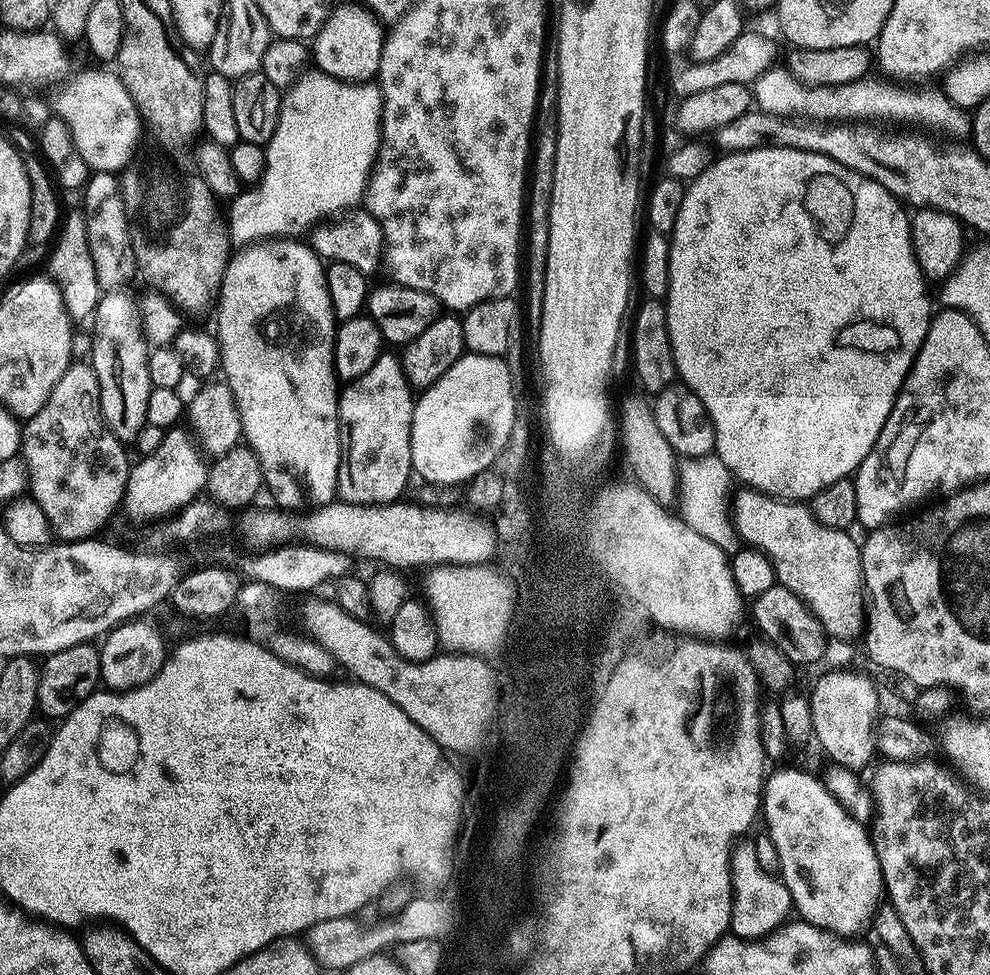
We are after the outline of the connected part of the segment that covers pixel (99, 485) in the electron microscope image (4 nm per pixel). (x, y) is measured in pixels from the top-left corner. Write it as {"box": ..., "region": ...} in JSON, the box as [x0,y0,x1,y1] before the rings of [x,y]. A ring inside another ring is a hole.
{"box":[19,362,130,541],"region":[[[73,362],[66,374],[58,378],[46,406],[38,410],[23,425],[19,455],[26,473],[26,488],[33,500],[42,506],[42,514],[50,522],[53,533],[61,541],[91,540],[108,524],[115,512],[121,511],[128,481],[130,459],[124,453],[125,445],[104,424],[100,409],[100,387],[91,363]]]}

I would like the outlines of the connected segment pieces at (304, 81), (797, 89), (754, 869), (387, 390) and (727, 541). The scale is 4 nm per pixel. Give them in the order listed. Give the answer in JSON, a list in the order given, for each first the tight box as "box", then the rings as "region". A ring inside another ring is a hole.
[{"box":[226,70,383,246],"region":[[[305,70],[296,79],[296,83],[283,93],[280,102],[278,126],[275,127],[274,134],[268,139],[268,143],[264,148],[264,175],[261,176],[259,184],[244,190],[248,192],[241,191],[229,203],[233,204],[229,206],[228,212],[226,208],[229,241],[236,246],[247,246],[265,238],[292,238],[300,234],[303,228],[304,231],[311,229],[315,222],[321,221],[323,218],[328,218],[357,207],[364,199],[364,192],[368,189],[368,177],[372,175],[372,168],[376,165],[376,156],[380,153],[380,119],[382,118],[383,101],[379,87],[375,83],[347,84],[344,80],[334,78],[330,74],[319,70]]]},{"box":[751,66,970,137],"region":[[[784,66],[767,68],[751,85],[755,107],[761,112],[789,118],[807,118],[812,122],[836,122],[832,120],[897,120],[900,124],[917,124],[920,128],[929,128],[932,132],[945,132],[948,136],[967,137],[970,132],[970,116],[936,88],[903,88],[900,84],[891,84],[888,80],[870,80],[863,78],[844,85],[818,85],[809,87],[789,73]]]},{"box":[728,838,793,940],"region":[[[740,838],[733,843],[728,858],[728,866],[732,875],[732,926],[730,932],[733,936],[741,936],[743,940],[759,940],[770,935],[775,928],[779,928],[789,919],[788,912],[793,911],[792,895],[779,875],[762,870],[761,864],[758,862],[755,839],[744,839],[748,838]]]},{"box":[336,350,416,504],"region":[[[384,350],[374,366],[366,374],[362,374],[356,380],[347,381],[343,385],[340,393],[340,447],[342,449],[342,459],[338,478],[336,479],[336,495],[346,504],[394,504],[401,499],[404,487],[408,484],[408,479],[413,479],[412,471],[412,419],[416,409],[416,400],[414,399],[414,389],[408,385],[408,380],[404,376],[404,367],[399,355],[391,356],[390,351]]]},{"box":[678,454,742,554],"region":[[[715,454],[690,456],[678,464],[678,515],[702,538],[710,538],[714,546],[732,554],[741,547],[742,541],[736,534],[734,523],[734,477],[727,466]]]}]

